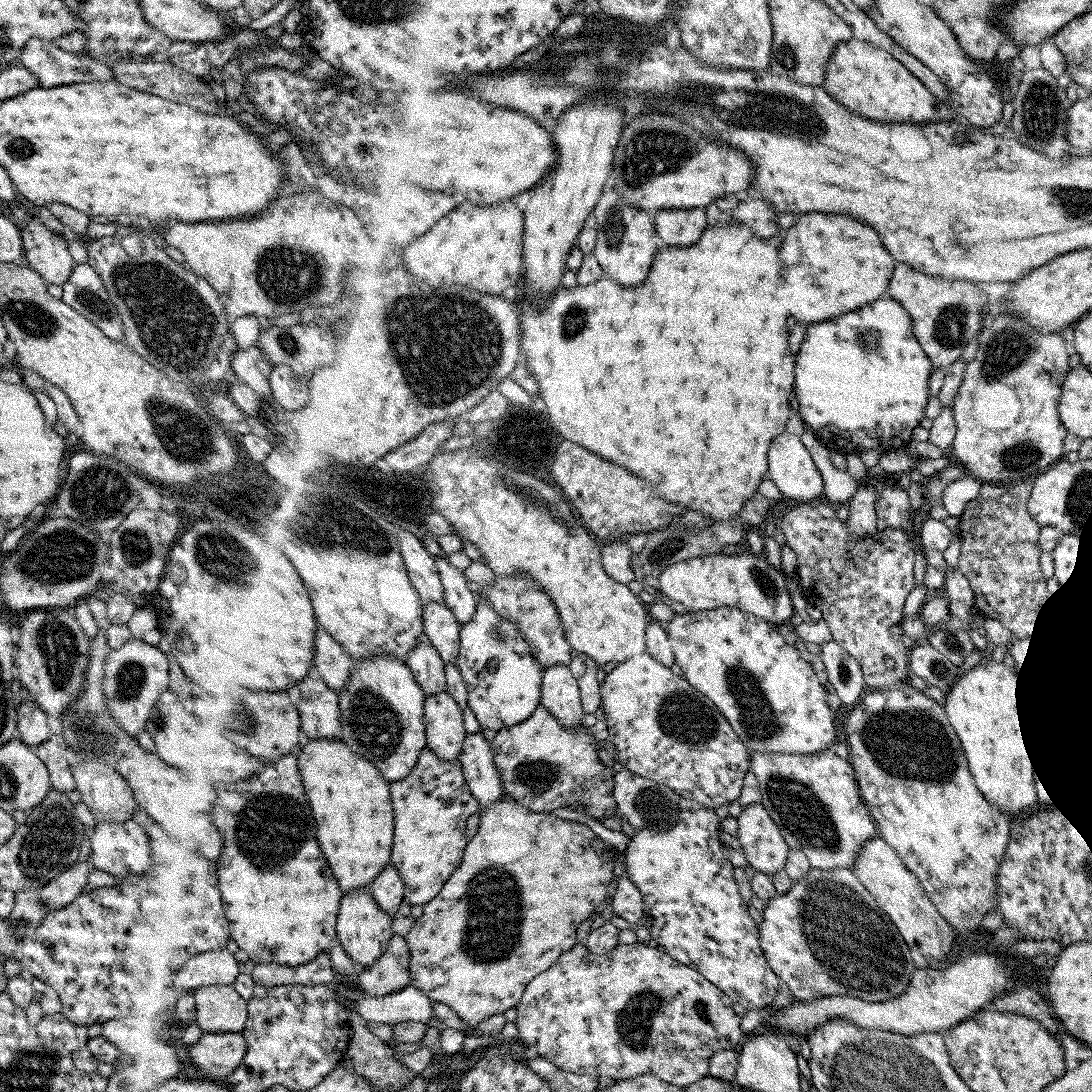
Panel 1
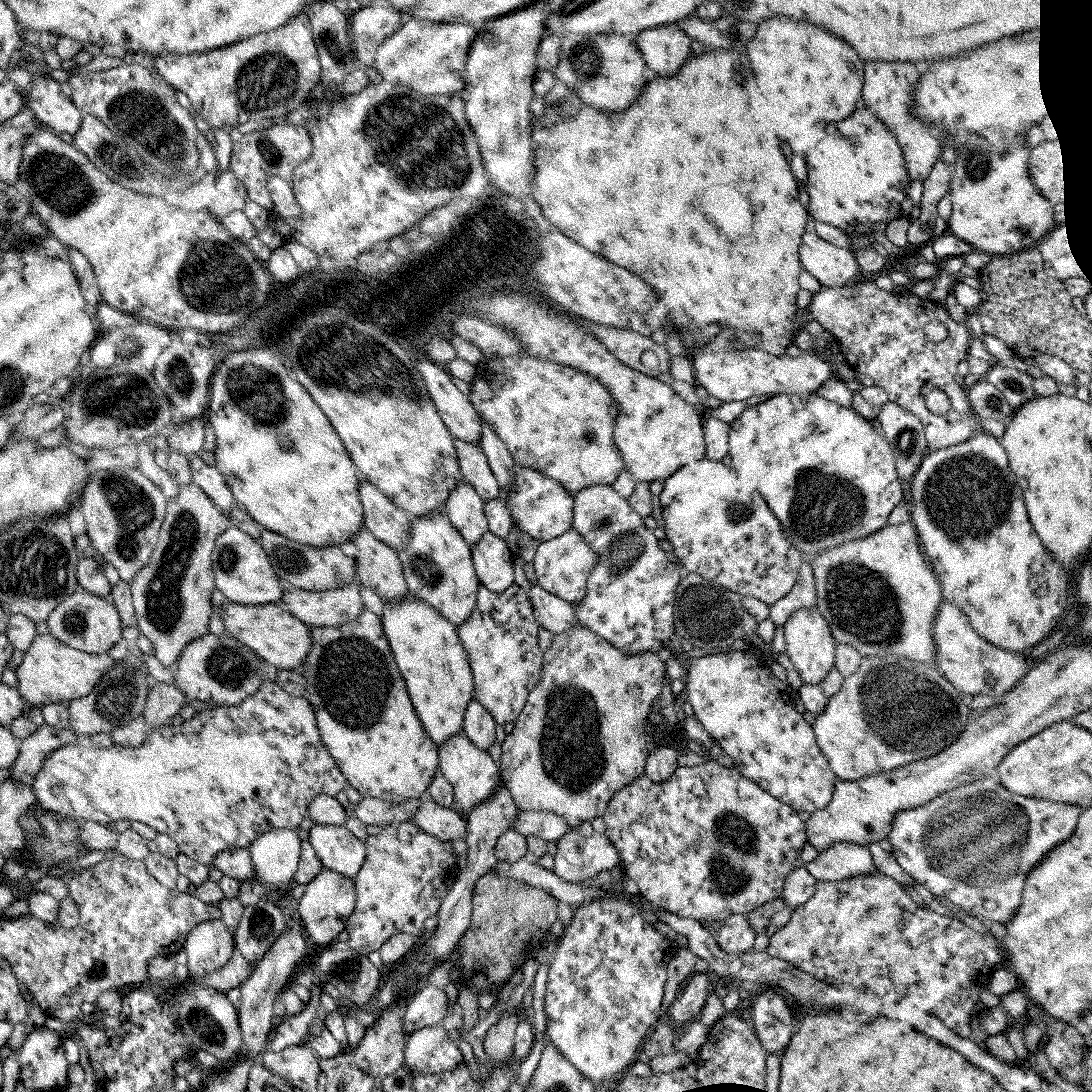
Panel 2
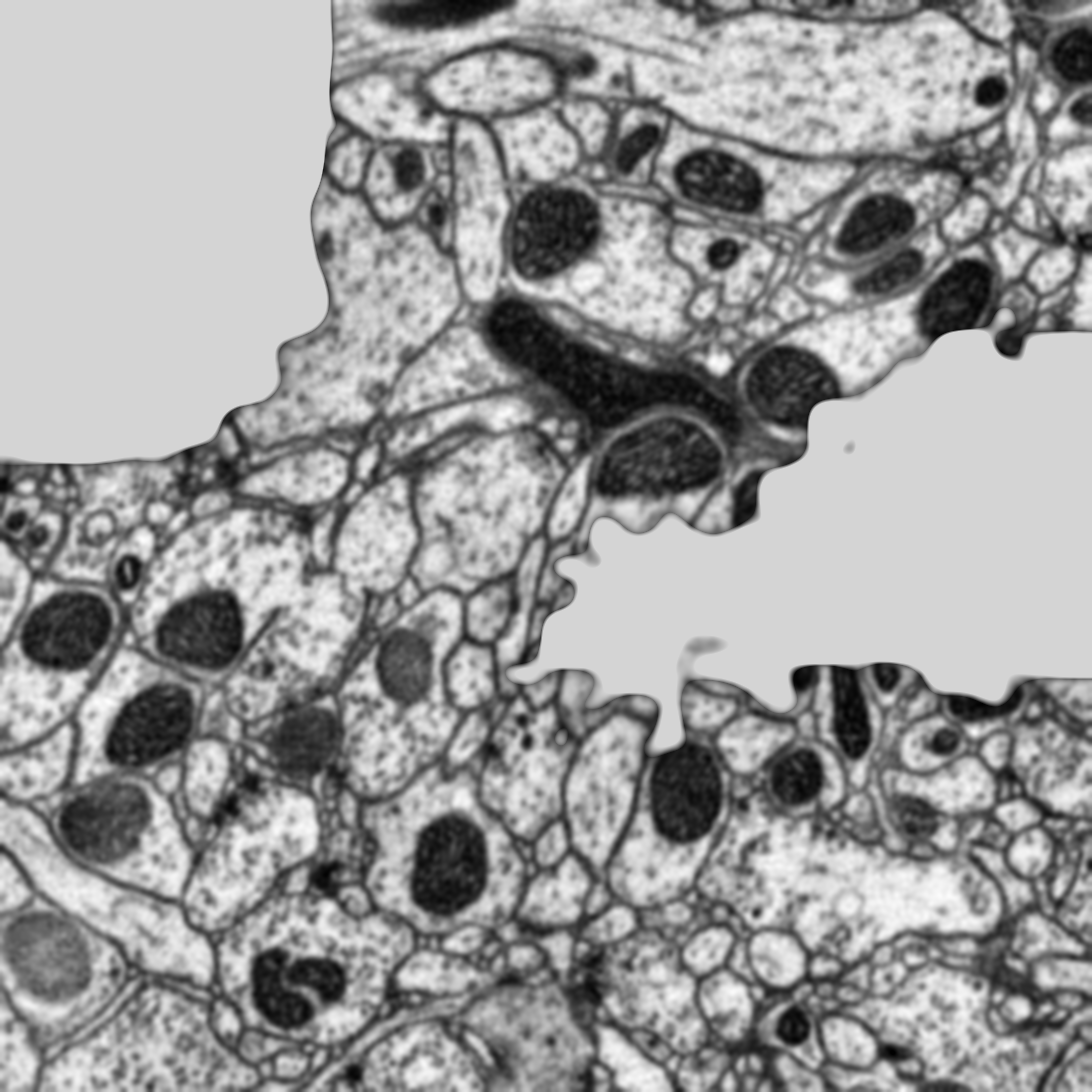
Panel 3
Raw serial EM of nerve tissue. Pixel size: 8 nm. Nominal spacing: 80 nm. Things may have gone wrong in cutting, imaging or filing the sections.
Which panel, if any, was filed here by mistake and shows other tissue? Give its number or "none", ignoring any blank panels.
none

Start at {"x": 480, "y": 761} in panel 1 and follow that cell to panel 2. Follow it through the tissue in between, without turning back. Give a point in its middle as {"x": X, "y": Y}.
{"x": 555, "y": 616}

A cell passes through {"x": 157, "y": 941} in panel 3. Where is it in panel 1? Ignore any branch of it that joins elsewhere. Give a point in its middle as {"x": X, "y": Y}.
{"x": 936, "y": 998}

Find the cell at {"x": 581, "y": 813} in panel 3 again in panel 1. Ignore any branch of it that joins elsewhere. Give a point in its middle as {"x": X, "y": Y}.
{"x": 355, "y": 831}

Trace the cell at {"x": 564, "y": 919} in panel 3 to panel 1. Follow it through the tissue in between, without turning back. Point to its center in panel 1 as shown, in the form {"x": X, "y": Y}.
{"x": 364, "y": 931}

